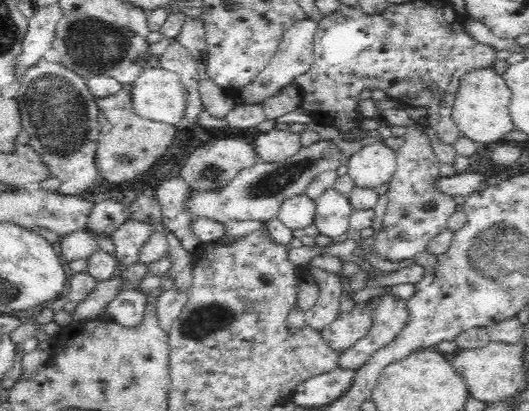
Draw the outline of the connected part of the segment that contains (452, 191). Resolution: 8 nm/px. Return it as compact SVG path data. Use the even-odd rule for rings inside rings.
M466 172L453 175L453 177L440 177L437 179L437 183L435 183L435 188L439 192L461 201L473 195L473 193L481 193L485 187L489 187L486 184L486 177L486 172Z

